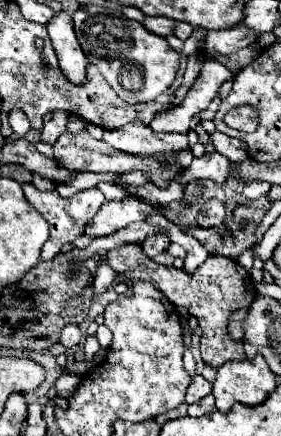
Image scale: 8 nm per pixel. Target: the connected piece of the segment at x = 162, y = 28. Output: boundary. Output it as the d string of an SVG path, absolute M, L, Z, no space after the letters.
M144 17L142 25L144 25L148 31L152 31L152 33L156 33L156 35L160 35L160 37L166 37L166 35L174 33L174 31L172 31L172 29L174 29L174 21L168 19L168 17Z

